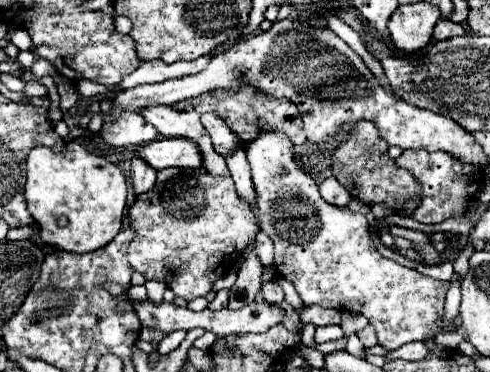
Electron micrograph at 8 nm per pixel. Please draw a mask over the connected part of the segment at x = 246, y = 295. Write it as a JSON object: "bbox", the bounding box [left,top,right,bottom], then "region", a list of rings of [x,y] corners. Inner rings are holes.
{"bbox":[228,242,262,310],"region":[[[250,242],[244,252],[242,252],[242,258],[244,258],[244,264],[238,272],[238,280],[234,282],[234,286],[230,288],[230,302],[228,302],[228,308],[232,310],[238,310],[242,306],[248,306],[254,302],[254,296],[256,292],[260,290],[262,286],[262,262],[256,258],[256,254],[252,252],[254,248],[254,242]]]}

